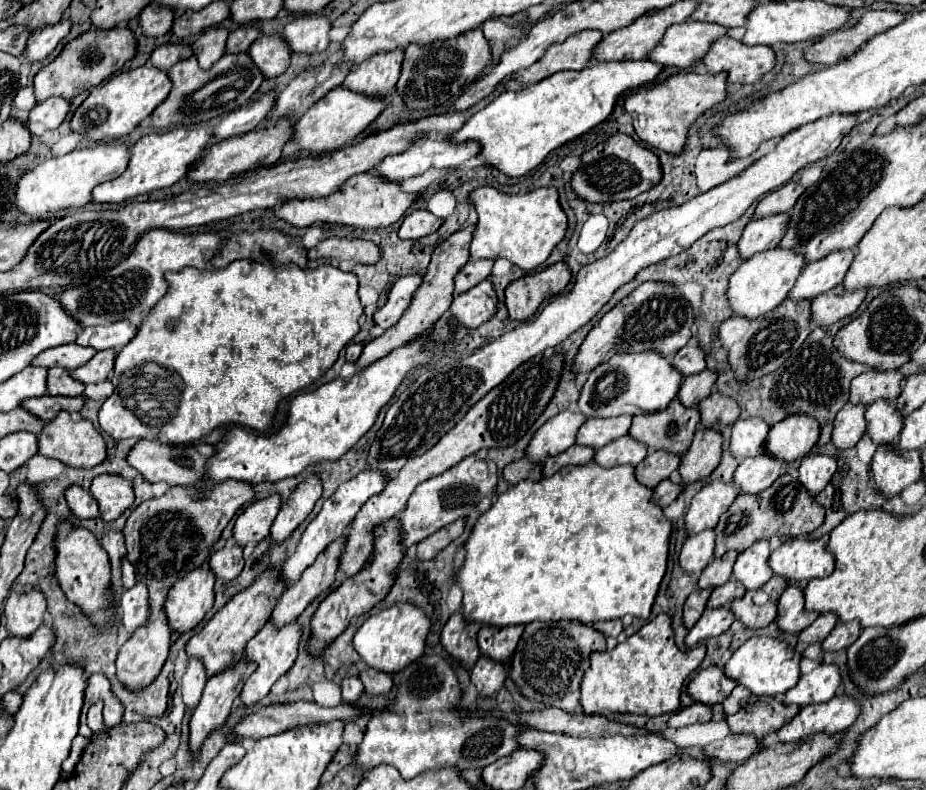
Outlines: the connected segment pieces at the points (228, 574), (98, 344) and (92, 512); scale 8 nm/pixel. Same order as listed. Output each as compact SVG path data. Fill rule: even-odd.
M226 544L222 550L212 554L208 564L210 564L216 578L220 578L224 582L230 582L230 580L238 578L242 568L244 568L242 548L238 544Z
M120 320L108 326L88 326L80 332L76 338L76 344L92 346L96 350L108 350L108 348L122 348L126 346L138 332L136 324L130 324L128 320Z
M80 486L68 488L66 500L68 500L70 512L72 512L78 520L98 518L98 504L96 504L96 500L94 500L86 490L82 490Z

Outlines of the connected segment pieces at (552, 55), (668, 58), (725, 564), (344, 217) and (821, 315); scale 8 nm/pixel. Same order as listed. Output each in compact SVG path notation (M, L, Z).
M584 30L580 36L570 36L564 44L552 44L546 54L530 68L518 70L510 76L506 90L536 84L560 70L580 70L594 60L594 50L602 42L602 32Z
M690 20L684 24L674 24L664 34L662 42L648 54L648 58L664 66L690 68L710 50L714 40L726 34L728 34L728 28L714 22Z
M726 552L720 560L712 560L704 568L704 572L698 580L698 588L704 590L704 588L716 588L720 584L726 584L732 576L732 566L734 566L736 556L738 556L738 552Z
M372 172L354 176L340 188L338 192L324 196L324 198L308 198L308 200L290 200L284 202L282 206L276 208L276 216L286 220L292 226L306 228L314 222L331 224L346 224L346 226L356 226L356 228L386 228L394 222L398 222L404 212L416 202L418 194L408 194L402 190L398 182L386 180L384 176L376 176Z
M836 286L812 300L810 322L812 326L830 326L850 314L862 304L866 292L844 292L842 286Z

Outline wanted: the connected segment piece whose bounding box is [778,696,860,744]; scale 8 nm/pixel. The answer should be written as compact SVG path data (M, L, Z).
M834 696L824 704L804 706L788 724L778 730L782 744L798 742L812 734L836 734L856 720L860 706L848 696Z

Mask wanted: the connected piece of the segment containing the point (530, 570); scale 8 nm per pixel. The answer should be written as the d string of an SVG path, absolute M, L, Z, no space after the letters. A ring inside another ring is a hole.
M590 462L580 468L562 468L550 478L542 478L538 482L522 480L514 486L510 486L504 494L498 496L498 500L492 504L488 512L484 512L478 522L474 524L468 540L462 544L464 548L464 562L456 570L456 586L460 586L464 598L462 598L462 614L468 624L478 622L482 626L516 626L516 624L530 624L534 620L542 622L558 622L558 620L578 620L586 626L592 626L598 620L614 620L622 618L626 614L636 618L648 618L652 602L656 598L658 586L666 572L666 560L668 560L668 538L672 524L664 518L660 506L650 504L652 490L638 484L634 478L632 466L614 466L614 468L600 468L598 464Z

